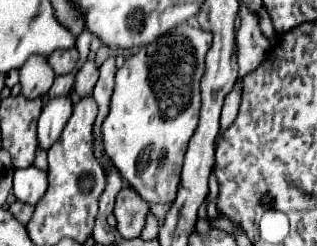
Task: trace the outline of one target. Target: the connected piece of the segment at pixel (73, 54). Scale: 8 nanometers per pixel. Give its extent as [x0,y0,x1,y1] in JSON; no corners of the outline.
[47,47,79,75]

